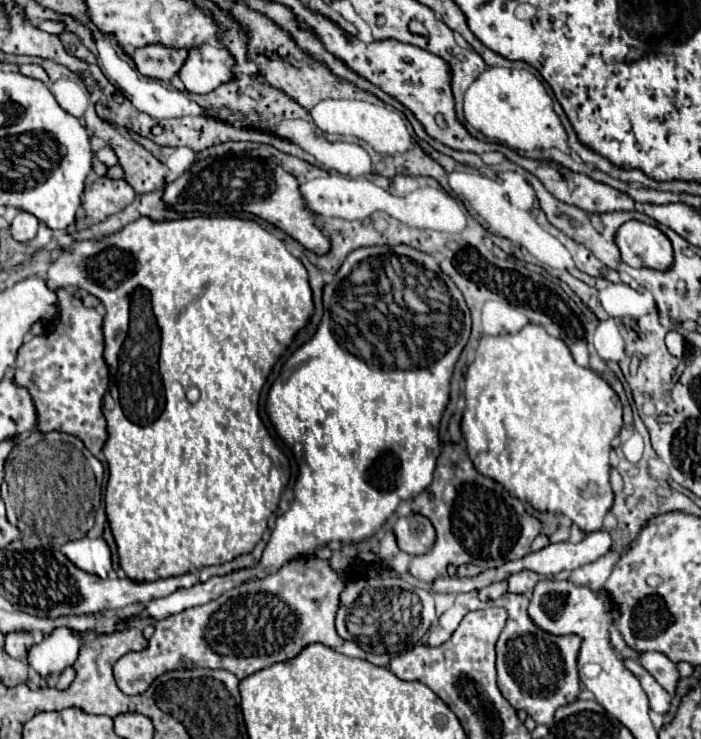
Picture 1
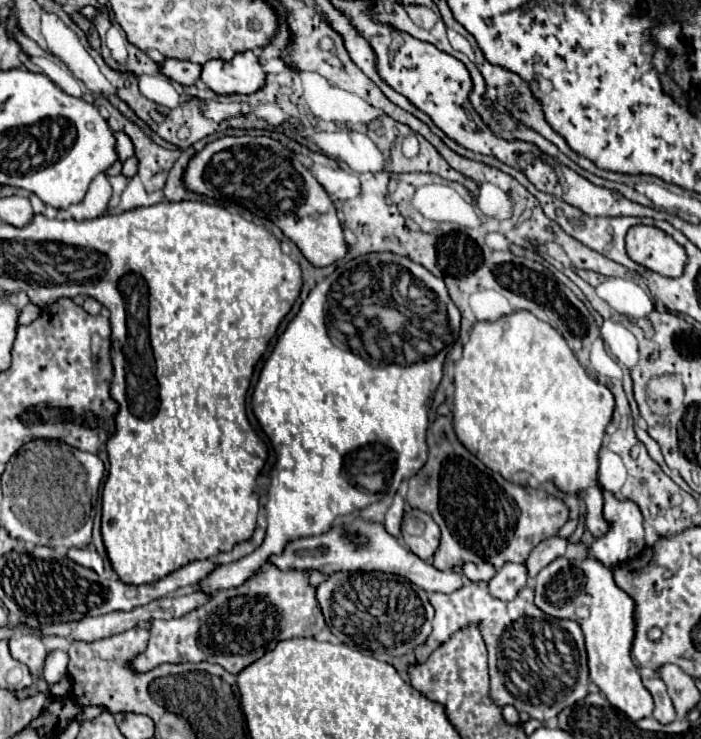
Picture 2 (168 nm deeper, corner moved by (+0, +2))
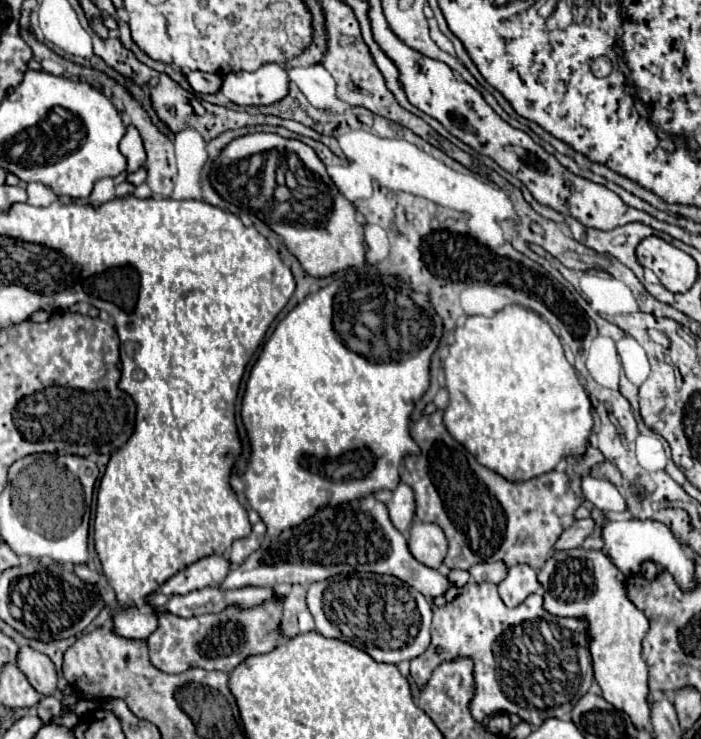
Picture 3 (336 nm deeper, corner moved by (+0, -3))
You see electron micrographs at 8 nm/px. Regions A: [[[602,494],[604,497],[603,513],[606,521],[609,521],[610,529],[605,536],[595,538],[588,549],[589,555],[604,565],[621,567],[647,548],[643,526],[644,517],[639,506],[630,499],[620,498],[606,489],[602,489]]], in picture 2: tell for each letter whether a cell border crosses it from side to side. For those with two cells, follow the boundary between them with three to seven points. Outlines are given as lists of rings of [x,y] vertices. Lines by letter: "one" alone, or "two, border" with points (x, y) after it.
A: one

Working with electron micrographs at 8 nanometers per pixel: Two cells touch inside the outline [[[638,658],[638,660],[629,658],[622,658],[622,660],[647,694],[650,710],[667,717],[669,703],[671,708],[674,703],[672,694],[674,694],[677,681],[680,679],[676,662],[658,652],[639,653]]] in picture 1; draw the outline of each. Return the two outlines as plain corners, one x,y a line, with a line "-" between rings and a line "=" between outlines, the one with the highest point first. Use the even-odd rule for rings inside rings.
658,652
639,653
638,658
638,663
653,676
655,681
670,694
674,694
677,681
680,679
676,662
671,661
667,655
=
622,658
625,667
635,675
635,678
638,679
641,688
647,694
649,701
649,708
656,713
660,713
662,716
669,715
669,703
672,705
674,701
672,700
672,694
663,688
662,685
659,685
653,676
648,673
641,664
638,663
638,660
634,659
625,659

